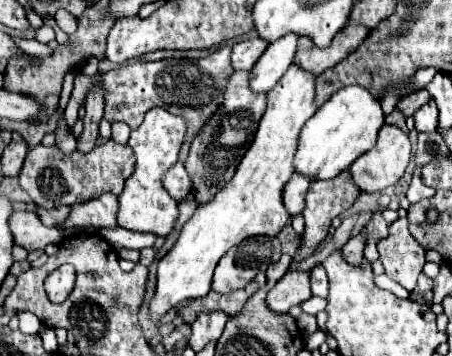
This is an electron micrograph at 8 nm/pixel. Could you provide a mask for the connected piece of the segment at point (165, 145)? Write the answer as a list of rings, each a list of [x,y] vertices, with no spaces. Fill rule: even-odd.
[[[153,107],[147,111],[145,121],[131,131],[129,147],[133,149],[137,163],[133,175],[125,181],[125,189],[119,195],[119,213],[117,221],[121,227],[131,229],[131,231],[141,231],[141,233],[157,233],[165,237],[171,229],[173,223],[179,217],[177,201],[167,193],[167,189],[161,183],[161,175],[177,163],[179,149],[185,141],[187,133],[187,123],[183,117],[167,113],[161,107]]]

